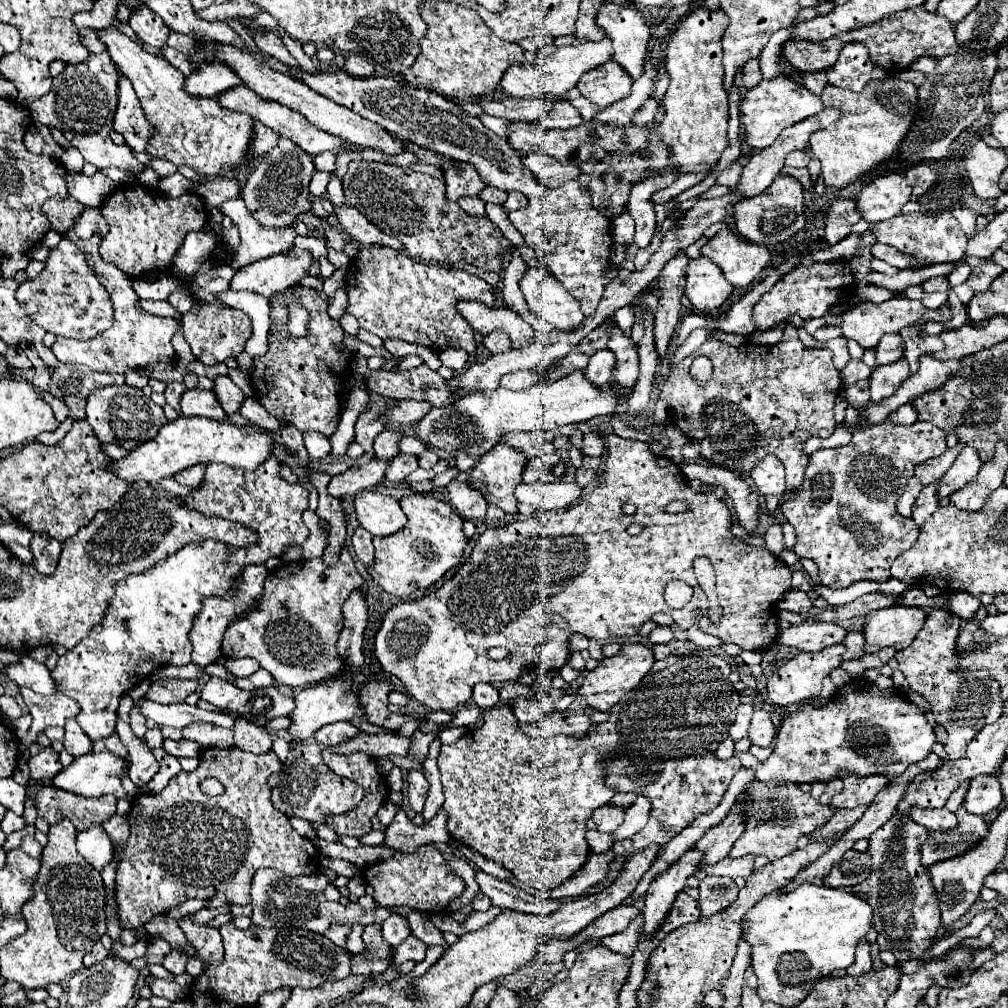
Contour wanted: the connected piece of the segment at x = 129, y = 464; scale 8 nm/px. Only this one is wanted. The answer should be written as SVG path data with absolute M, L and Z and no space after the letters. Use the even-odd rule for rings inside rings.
M177 418L175 422L167 422L161 426L159 434L145 442L145 446L133 450L127 458L117 460L113 464L113 472L119 478L125 478L129 482L157 482L161 478L171 478L177 472L195 466L195 464L227 464L231 468L243 468L243 470L257 470L261 462L265 462L269 456L273 456L273 444L275 438L269 430L261 426L235 426L229 422L213 422L209 418Z

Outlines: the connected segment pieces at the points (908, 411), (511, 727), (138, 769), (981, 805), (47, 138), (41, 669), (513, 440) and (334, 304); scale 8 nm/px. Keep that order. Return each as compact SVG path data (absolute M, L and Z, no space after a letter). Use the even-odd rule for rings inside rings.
M905 404L905 406L901 406L899 410L895 410L895 414L891 414L885 422L891 422L891 424L915 424L915 418L917 418L917 414L913 412L915 408L911 406L911 404Z
M685 640L683 652L673 650L667 658L655 660L643 682L609 710L609 720L595 724L595 728L581 738L565 734L529 738L519 728L519 722L509 704L485 710L485 724L477 728L475 734L467 734L455 744L443 746L439 752L437 764L445 794L441 808L447 814L449 834L453 840L509 868L521 884L541 892L553 890L587 862L589 844L585 834L591 812L597 806L609 803L615 795L611 786L605 784L605 762L617 756L683 758L713 752L719 742L727 738L727 730L733 724L737 706L741 704L729 674L731 664L725 652L717 652L715 648L701 648Z
M119 720L117 722L117 734L119 734L123 746L129 752L129 762L131 762L131 766L129 766L129 778L133 780L133 784L143 786L145 782L149 782L157 774L159 764L157 764L153 752L149 750L149 746L145 744L145 740L137 738L131 732L129 724L125 724L125 722Z
M977 776L971 780L969 790L963 798L963 806L969 814L983 816L991 810L995 810L1003 800L1003 794L999 790L999 782L995 776Z
M33 120L27 127L24 144L33 154L45 154L49 158L61 158L61 146L53 140L49 127Z
M23 656L15 666L3 670L17 686L27 686L37 694L49 696L57 692L57 684L53 682L51 672L47 670L45 664L39 664L31 660L29 656Z
M531 432L505 434L505 438L499 438L499 444L513 446L513 448L521 450L527 458L533 458L533 456L537 456L537 454L549 454L549 452L555 452L553 444L543 442L543 440L541 440L541 436L531 434Z
M341 286L335 296L331 298L331 304L329 304L329 316L333 316L335 320L339 320L343 314L345 314L345 308L347 308L347 294L345 294L345 286Z

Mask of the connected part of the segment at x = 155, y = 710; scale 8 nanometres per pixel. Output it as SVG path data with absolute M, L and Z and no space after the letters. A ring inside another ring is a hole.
M141 698L137 702L137 708L141 710L141 714L147 720L157 722L157 726L171 726L171 728L183 728L191 722L211 722L223 728L233 728L235 720L227 714L217 714L217 712L207 712L201 710L199 706L187 706L187 704L169 704L169 706L161 706L157 702L149 702L147 698Z

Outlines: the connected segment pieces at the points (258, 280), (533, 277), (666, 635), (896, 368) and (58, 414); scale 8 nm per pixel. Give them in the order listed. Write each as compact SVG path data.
M297 236L289 254L275 254L269 258L261 258L251 262L249 266L243 266L231 280L231 288L233 290L251 290L251 292L259 292L265 298L271 298L275 292L283 292L289 286L297 284L299 278L303 276L315 276L319 274L319 258L327 256L327 244L323 238L315 238L315 236Z
M527 268L519 280L519 288L531 314L551 322L555 328L573 332L581 326L583 314L577 300L563 288L563 284L545 270Z
M668 626L660 627L654 630L655 631L652 631L649 635L649 639L653 644L667 644L674 637L672 629Z
M897 360L887 366L877 366L871 374L871 400L883 402L885 398L893 396L897 386L901 386L901 382L905 382L907 376L909 376L907 360Z
M35 388L37 390L37 394L53 408L53 412L55 412L55 418L59 420L59 422L63 422L65 418L67 418L67 406L63 404L63 402L59 402L59 400L55 400L52 395L47 394L47 392L43 392L41 388Z

